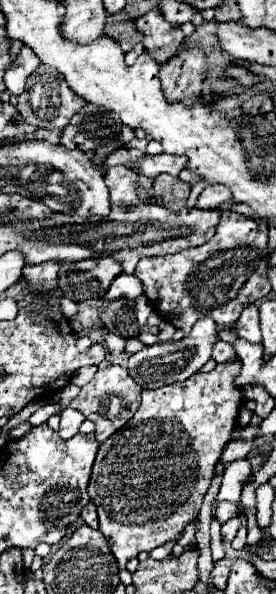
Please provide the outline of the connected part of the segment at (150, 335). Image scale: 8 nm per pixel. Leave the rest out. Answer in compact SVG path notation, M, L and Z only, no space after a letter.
M143 327L139 333L139 339L145 345L155 345L159 341L159 329L157 327Z

